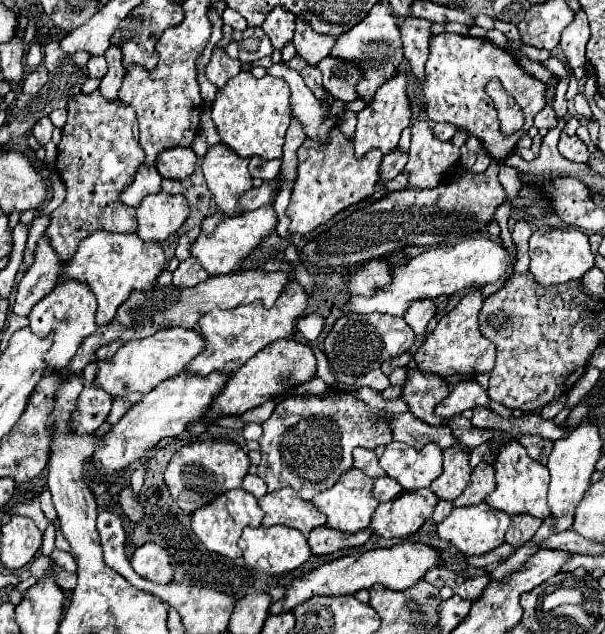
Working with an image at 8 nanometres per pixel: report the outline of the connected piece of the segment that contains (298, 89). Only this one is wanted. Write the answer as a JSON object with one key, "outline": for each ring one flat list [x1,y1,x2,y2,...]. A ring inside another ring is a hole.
{"outline":[[279,62,279,64,269,66,267,74,283,78,289,84,289,88,291,88,291,116,303,124,305,136,311,140,317,140,319,144,327,144,329,132,337,124,337,118,331,116,329,110,323,110,321,102,305,86,299,72,287,68,285,62]]}

